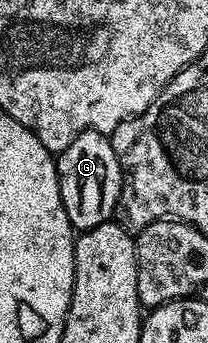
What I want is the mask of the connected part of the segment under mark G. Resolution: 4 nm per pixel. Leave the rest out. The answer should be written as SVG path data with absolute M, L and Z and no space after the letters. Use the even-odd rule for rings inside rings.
M88 129L79 134L56 158L59 195L67 211L67 219L74 230L84 231L99 227L116 214L121 194L121 164L113 150L112 140L106 134Z

